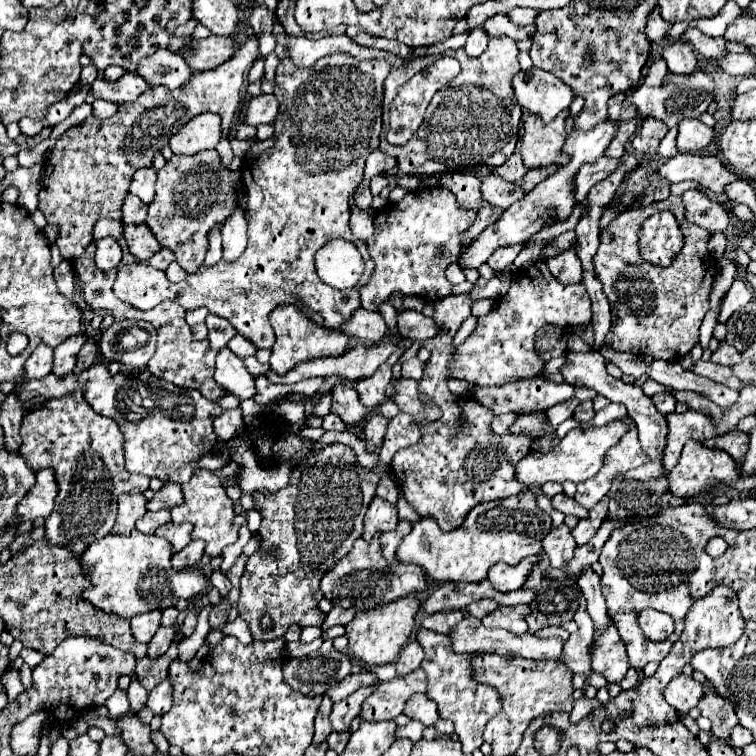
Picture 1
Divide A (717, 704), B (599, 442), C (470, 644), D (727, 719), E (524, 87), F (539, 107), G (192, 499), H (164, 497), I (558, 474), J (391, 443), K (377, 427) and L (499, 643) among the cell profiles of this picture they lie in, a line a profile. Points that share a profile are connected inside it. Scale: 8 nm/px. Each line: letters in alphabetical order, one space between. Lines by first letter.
A D
B I
C L
E F
G
H
J
K

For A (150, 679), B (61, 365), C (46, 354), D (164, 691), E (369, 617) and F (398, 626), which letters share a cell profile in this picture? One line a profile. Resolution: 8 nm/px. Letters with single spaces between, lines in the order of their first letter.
A
B
C
D
E F

